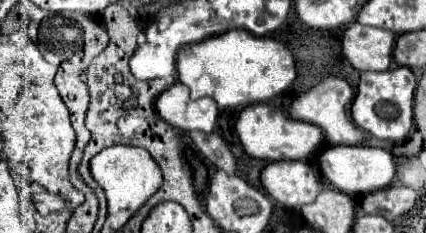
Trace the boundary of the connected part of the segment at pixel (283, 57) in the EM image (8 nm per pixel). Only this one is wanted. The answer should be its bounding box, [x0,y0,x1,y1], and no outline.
[178,30,296,108]

